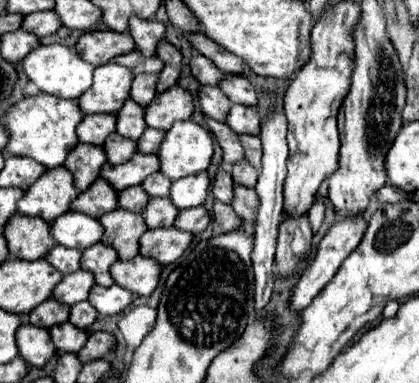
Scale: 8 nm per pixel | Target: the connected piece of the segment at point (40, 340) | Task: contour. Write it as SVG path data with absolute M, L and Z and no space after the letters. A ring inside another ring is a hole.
M22 324L20 332L16 334L16 346L20 348L20 356L28 366L44 366L56 352L48 330L32 326L32 324Z

